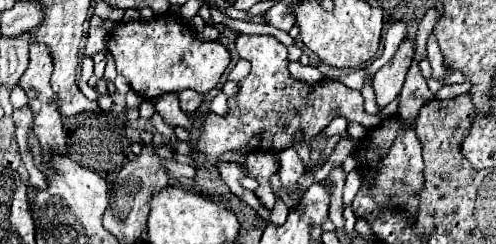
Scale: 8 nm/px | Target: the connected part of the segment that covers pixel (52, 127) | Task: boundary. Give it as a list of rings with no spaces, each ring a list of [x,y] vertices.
[[[30,45],[30,63],[26,73],[20,79],[20,87],[26,91],[30,99],[30,109],[34,111],[34,135],[46,153],[62,153],[66,155],[66,133],[62,127],[62,113],[58,113],[58,95],[50,87],[50,73],[54,71],[54,61],[50,61],[50,53],[46,53],[46,45]]]

